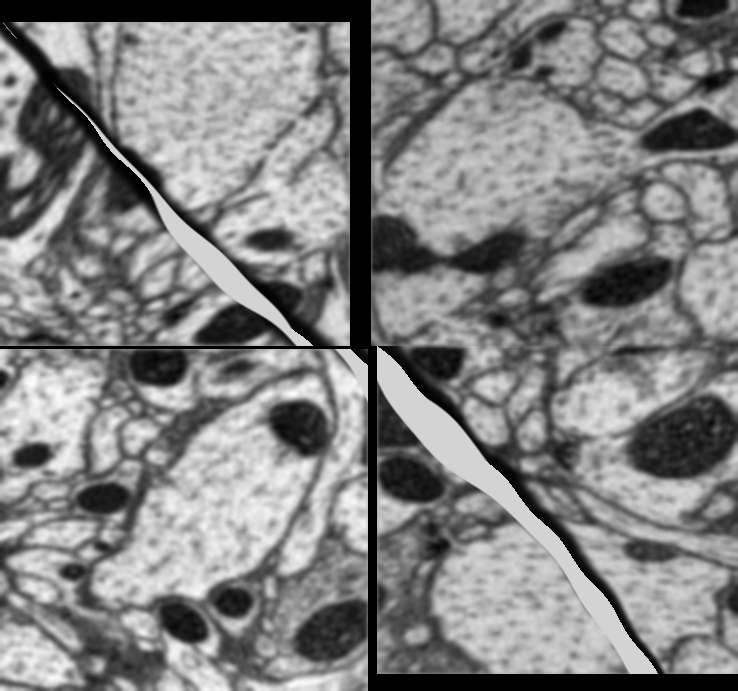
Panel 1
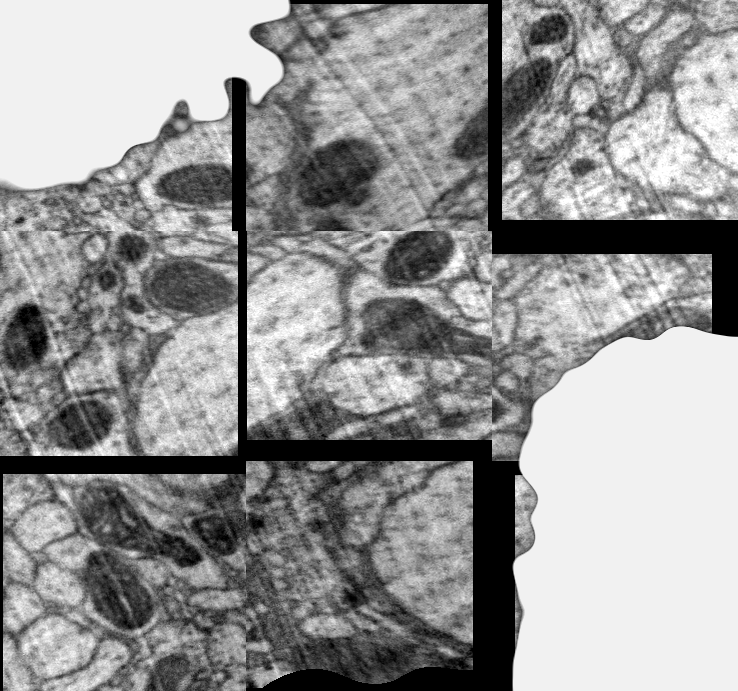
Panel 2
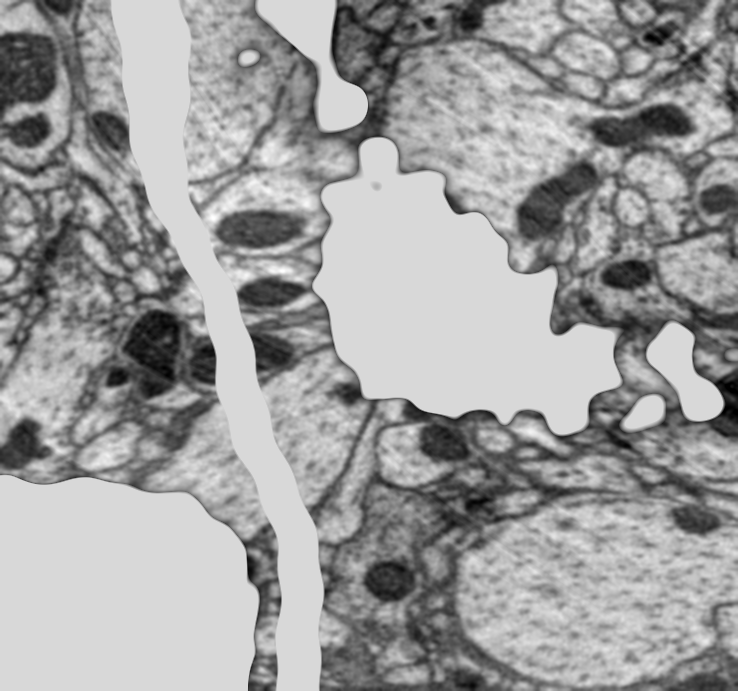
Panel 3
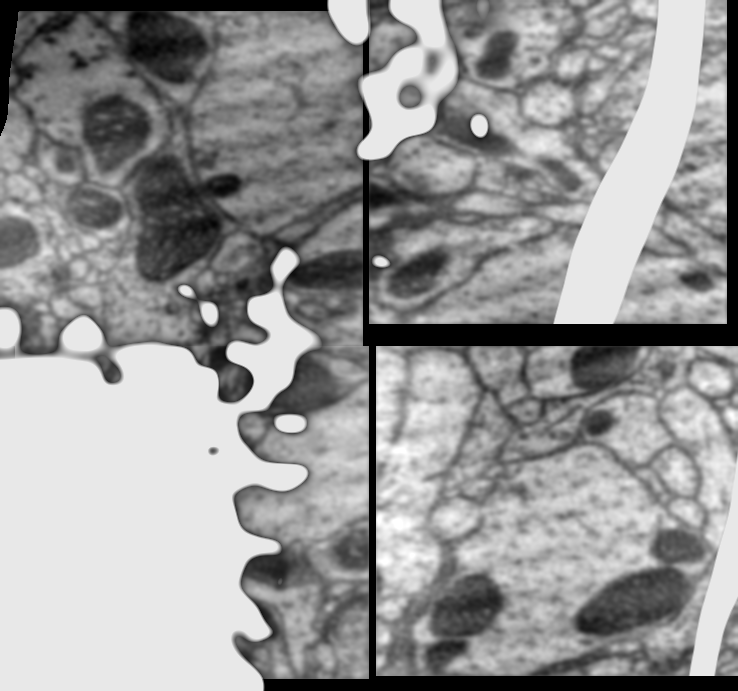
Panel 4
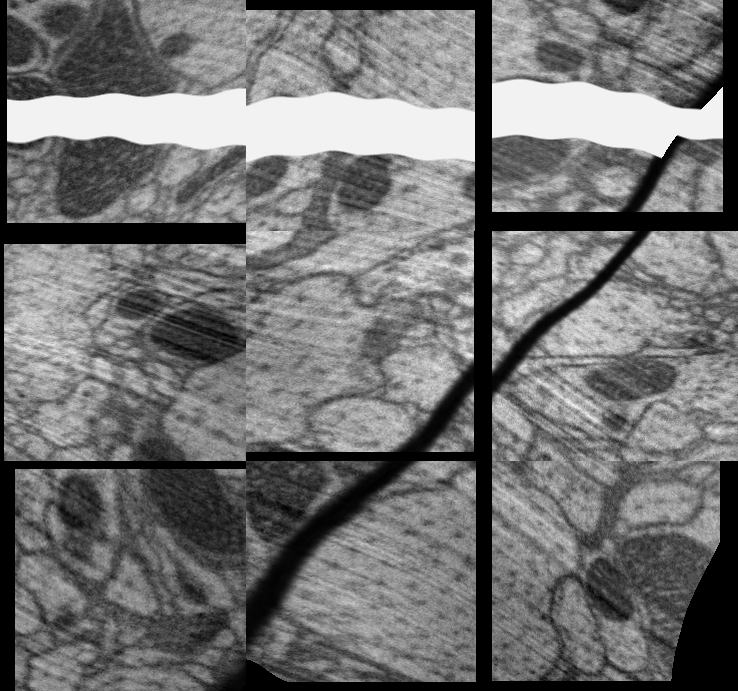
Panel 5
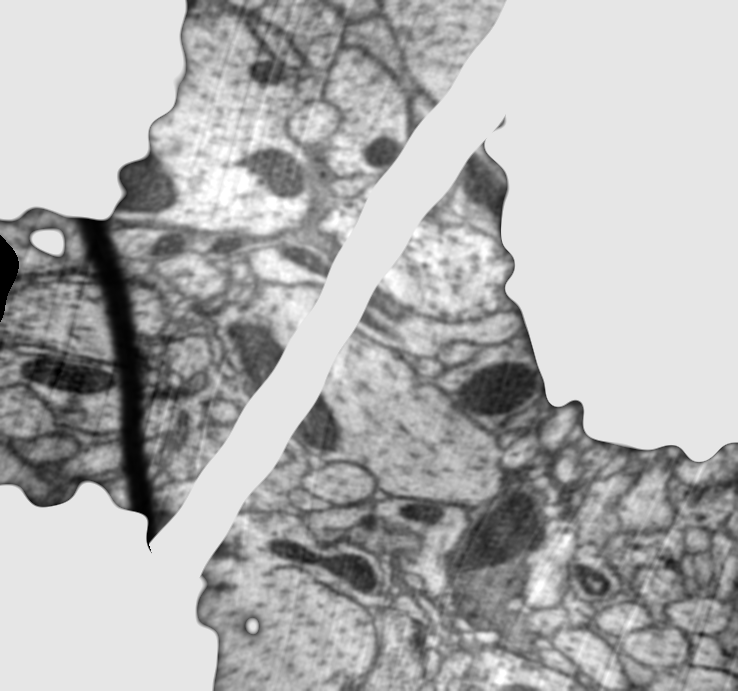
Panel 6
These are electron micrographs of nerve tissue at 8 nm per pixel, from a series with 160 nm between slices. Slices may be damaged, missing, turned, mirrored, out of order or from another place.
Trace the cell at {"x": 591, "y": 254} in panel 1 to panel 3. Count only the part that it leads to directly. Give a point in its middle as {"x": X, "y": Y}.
{"x": 600, "y": 237}

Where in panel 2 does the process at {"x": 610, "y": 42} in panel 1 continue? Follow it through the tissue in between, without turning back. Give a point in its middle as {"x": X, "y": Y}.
{"x": 593, "y": 46}

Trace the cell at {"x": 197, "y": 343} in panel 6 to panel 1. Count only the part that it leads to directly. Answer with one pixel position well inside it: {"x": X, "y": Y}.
{"x": 482, "y": 423}

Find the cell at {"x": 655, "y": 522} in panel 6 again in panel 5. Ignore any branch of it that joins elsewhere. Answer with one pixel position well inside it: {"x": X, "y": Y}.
{"x": 65, "y": 421}

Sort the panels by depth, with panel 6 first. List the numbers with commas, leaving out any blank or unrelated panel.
6, 5, 4, 2, 3, 1

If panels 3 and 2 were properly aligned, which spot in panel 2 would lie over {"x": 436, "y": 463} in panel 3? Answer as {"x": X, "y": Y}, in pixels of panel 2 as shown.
{"x": 404, "y": 397}

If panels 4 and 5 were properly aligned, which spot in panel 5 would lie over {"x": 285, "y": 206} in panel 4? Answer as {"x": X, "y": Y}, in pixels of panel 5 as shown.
{"x": 231, "y": 53}

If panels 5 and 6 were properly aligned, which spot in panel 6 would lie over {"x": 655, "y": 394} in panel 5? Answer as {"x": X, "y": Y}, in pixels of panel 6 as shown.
{"x": 28, "y": 385}

